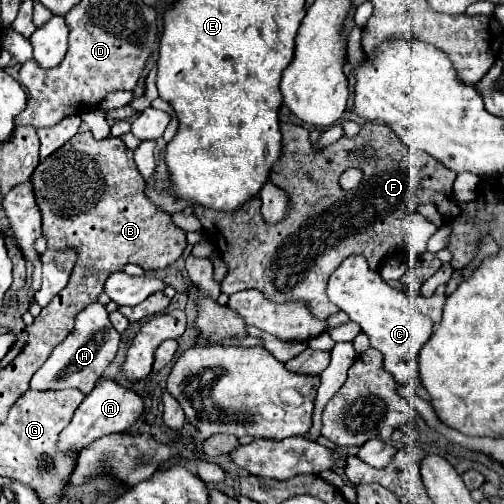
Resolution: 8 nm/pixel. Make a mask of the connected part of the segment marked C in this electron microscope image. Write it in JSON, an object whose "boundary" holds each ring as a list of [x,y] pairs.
{"boundary":[[[348,256],[330,274],[326,294],[332,304],[360,324],[362,332],[370,338],[370,346],[382,352],[384,370],[394,376],[398,384],[418,382],[418,354],[432,336],[432,322],[410,306],[410,296],[404,290],[388,286],[378,272],[370,270],[364,256]]]}

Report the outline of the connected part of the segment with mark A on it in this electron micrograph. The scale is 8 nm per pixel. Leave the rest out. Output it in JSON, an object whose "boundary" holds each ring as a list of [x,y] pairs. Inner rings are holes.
{"boundary":[[[100,380],[94,386],[94,390],[90,394],[86,394],[86,398],[82,400],[82,404],[74,412],[68,428],[64,428],[64,432],[60,432],[58,448],[60,448],[60,452],[76,452],[78,454],[80,450],[88,448],[98,438],[122,432],[128,426],[132,426],[140,418],[142,410],[144,410],[142,398],[136,392],[132,392],[130,388],[118,386],[112,380]]]}

